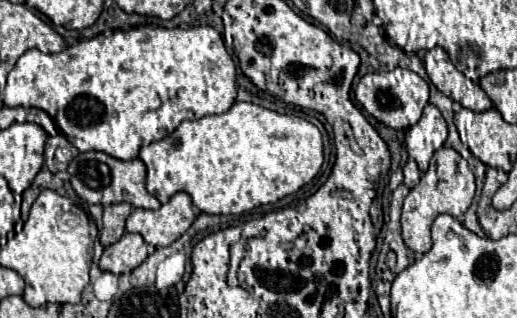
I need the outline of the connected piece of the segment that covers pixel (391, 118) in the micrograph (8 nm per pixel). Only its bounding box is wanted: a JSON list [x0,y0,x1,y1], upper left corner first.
[354,68,428,130]

